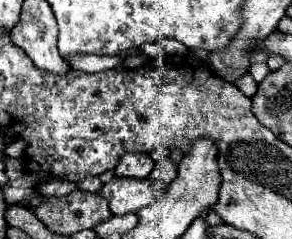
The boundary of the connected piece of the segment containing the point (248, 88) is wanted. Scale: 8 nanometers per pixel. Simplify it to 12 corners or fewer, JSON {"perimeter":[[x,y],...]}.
{"perimeter":[[249,74],[241,76],[235,86],[251,96],[257,92],[257,82]]}

